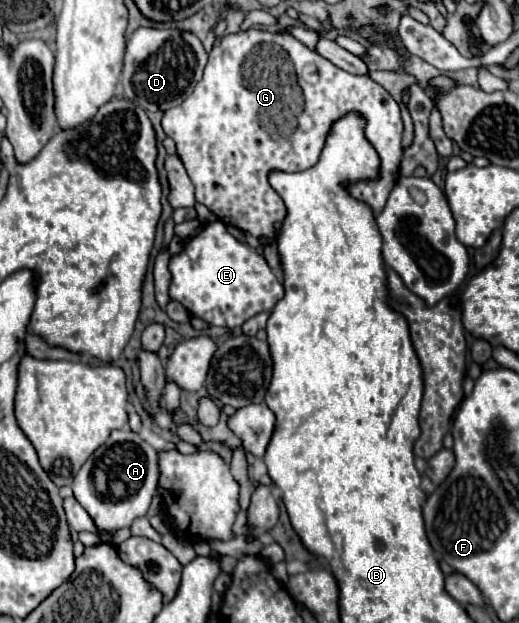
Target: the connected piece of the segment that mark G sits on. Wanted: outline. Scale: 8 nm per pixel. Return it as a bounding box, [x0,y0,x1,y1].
[162,28,402,236]

